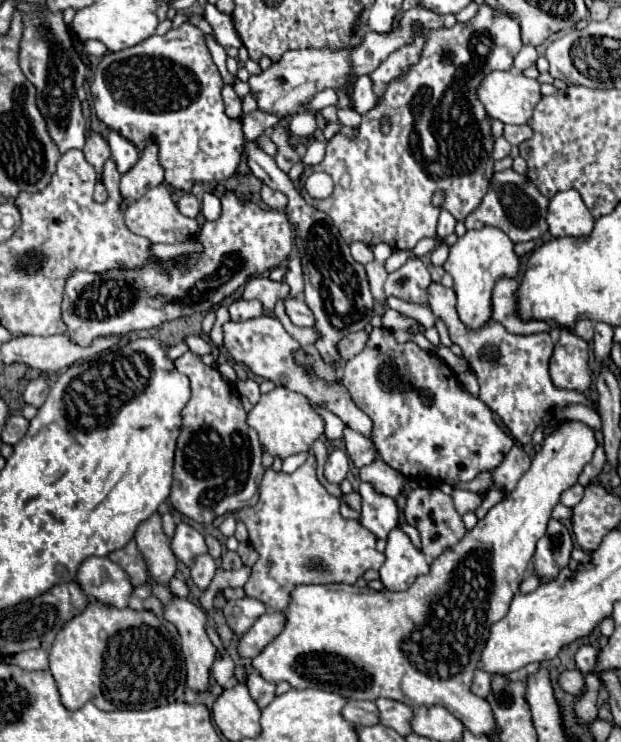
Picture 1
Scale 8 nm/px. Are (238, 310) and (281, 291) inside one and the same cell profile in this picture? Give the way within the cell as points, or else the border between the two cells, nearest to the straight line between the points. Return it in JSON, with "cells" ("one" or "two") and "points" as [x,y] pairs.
{"cells":"two","points":[[241,297],[243,297],[245,300],[259,300],[259,302],[263,305],[265,312]]}

